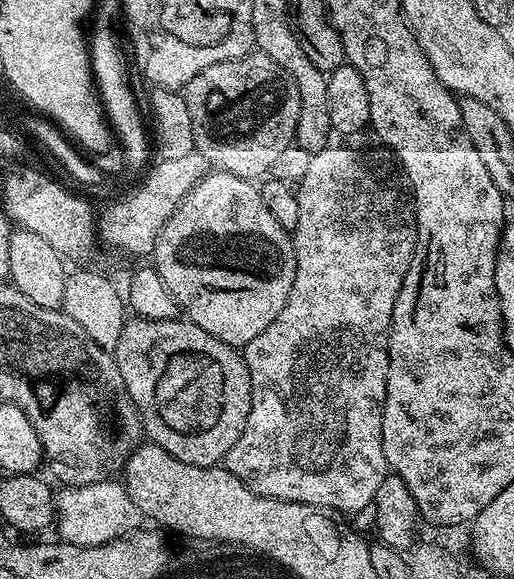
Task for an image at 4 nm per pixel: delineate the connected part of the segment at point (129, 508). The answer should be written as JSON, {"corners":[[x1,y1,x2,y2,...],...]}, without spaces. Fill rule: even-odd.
{"corners":[[114,478,97,481,95,484,79,488,63,487,55,495,54,510,56,513,56,528,63,541,76,546,100,546,118,539,125,531,132,531,133,526,140,520,138,507,126,492,123,483]]}

